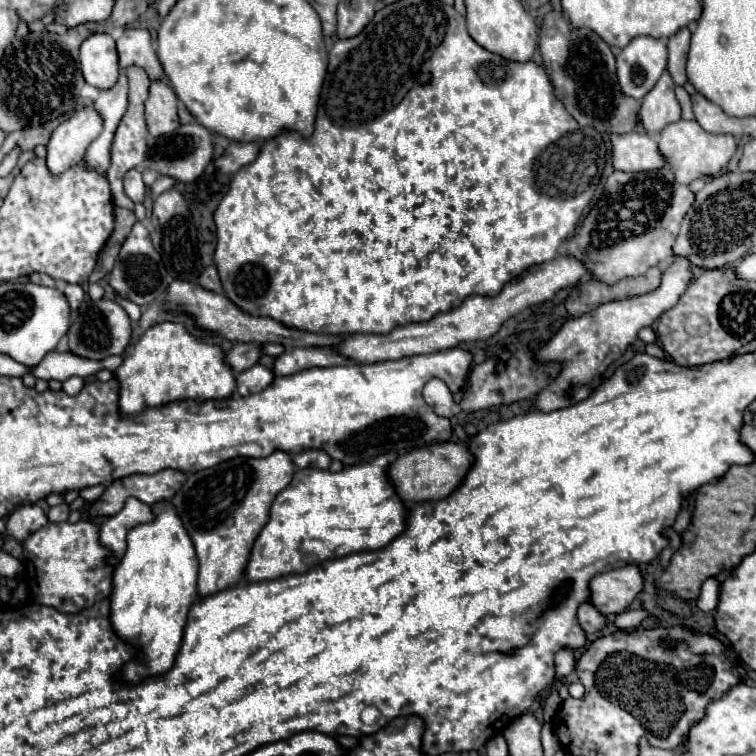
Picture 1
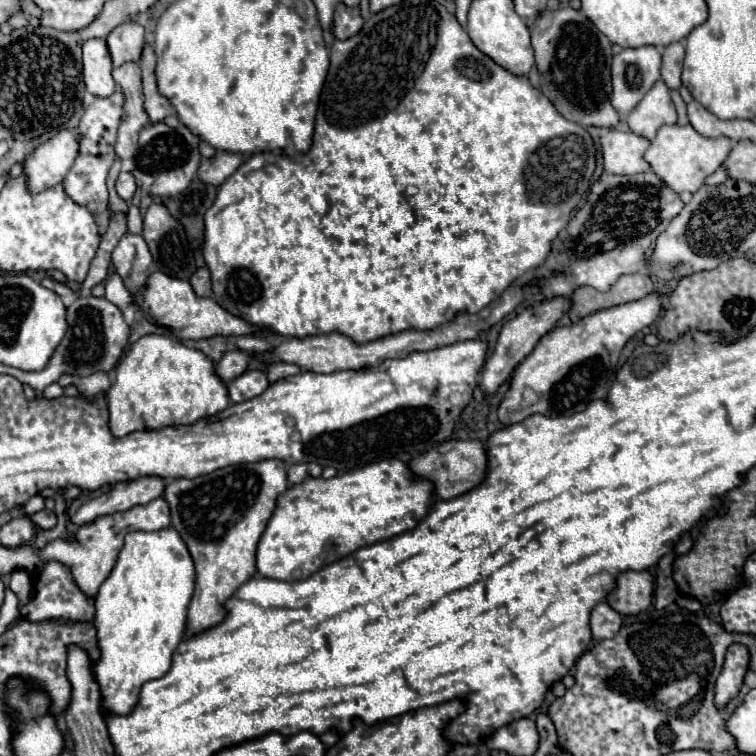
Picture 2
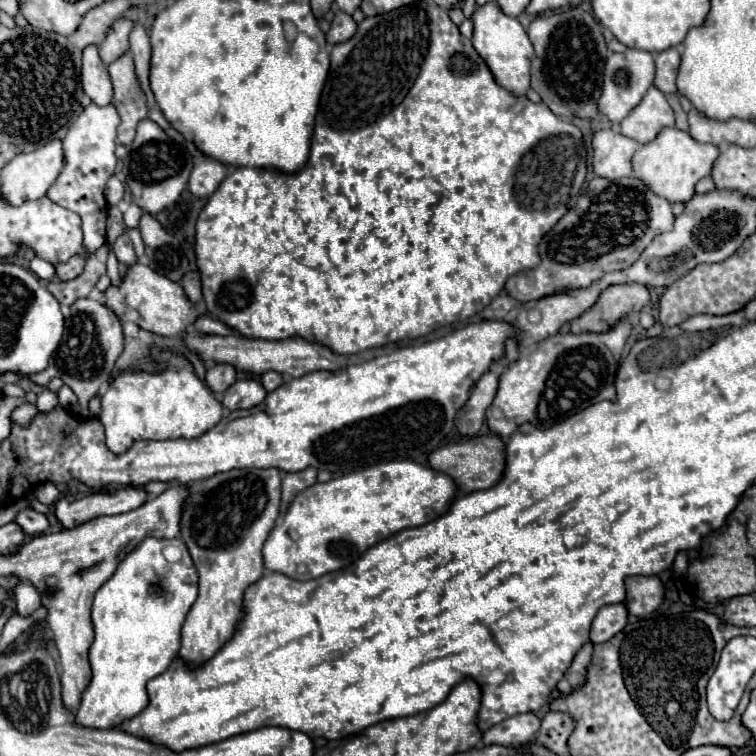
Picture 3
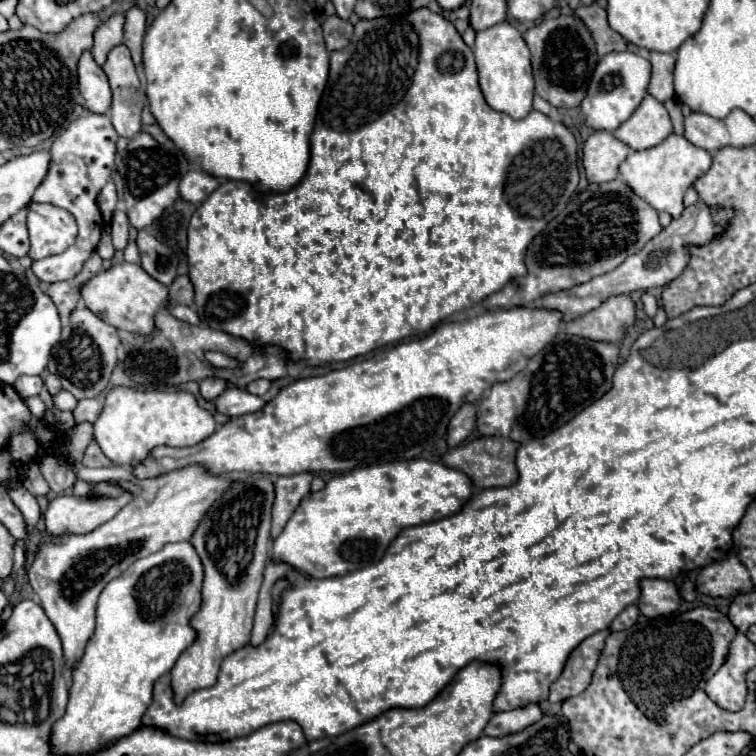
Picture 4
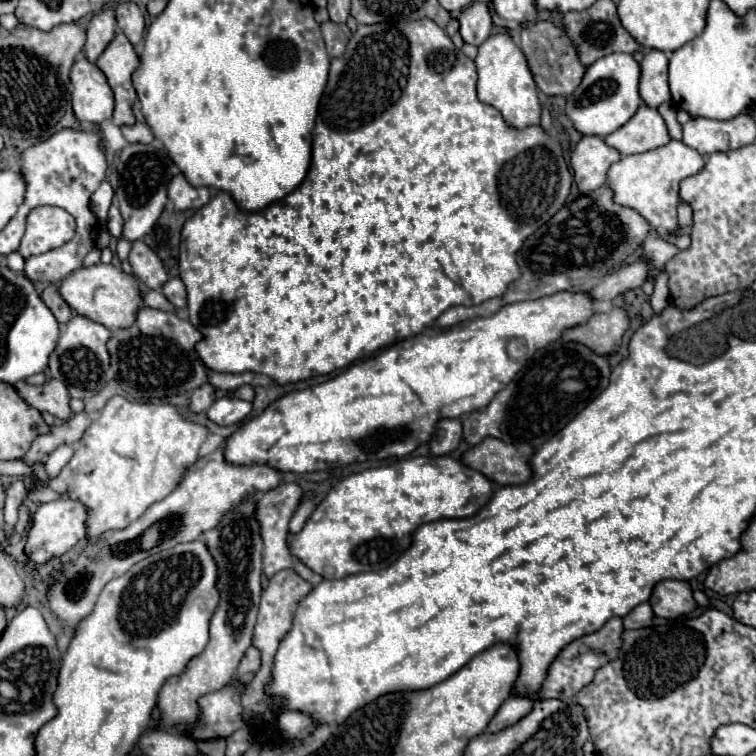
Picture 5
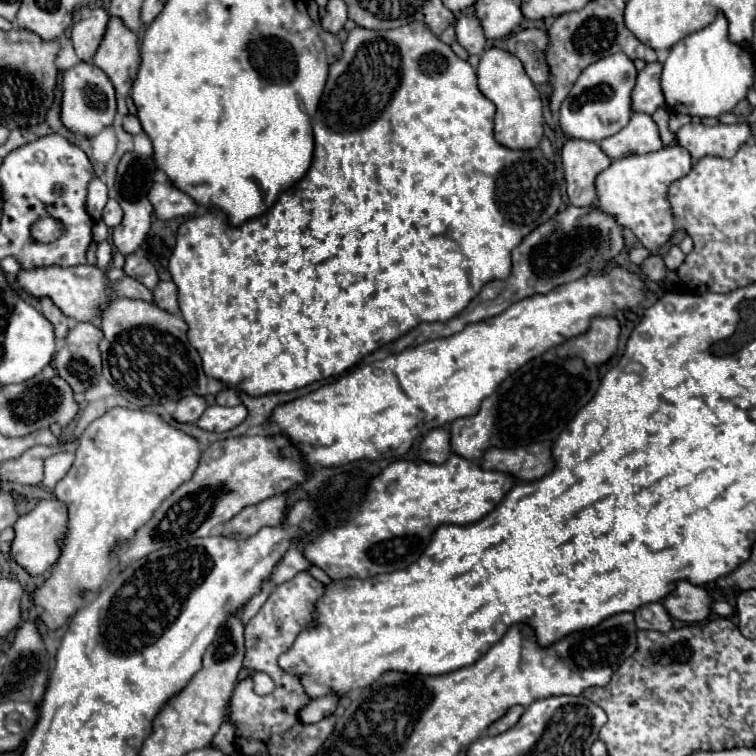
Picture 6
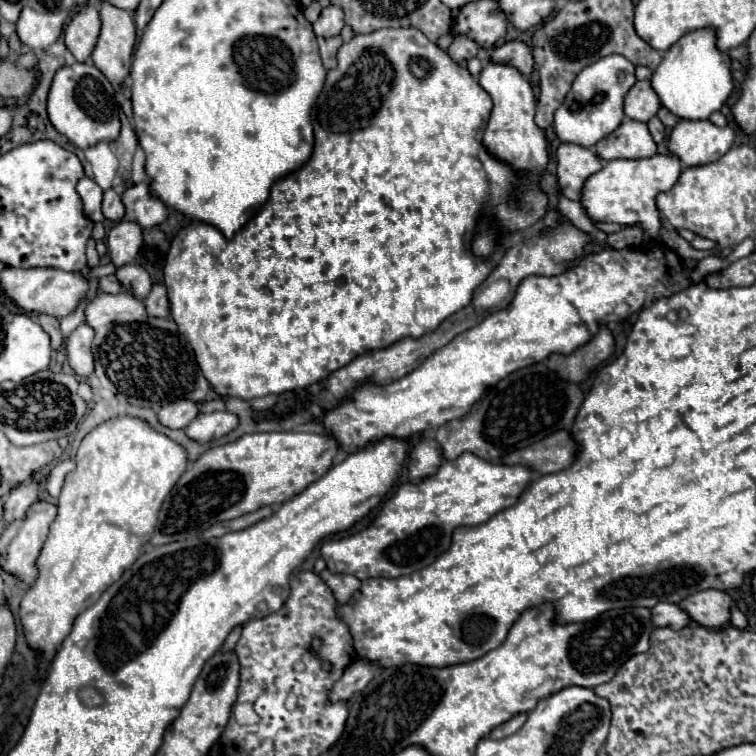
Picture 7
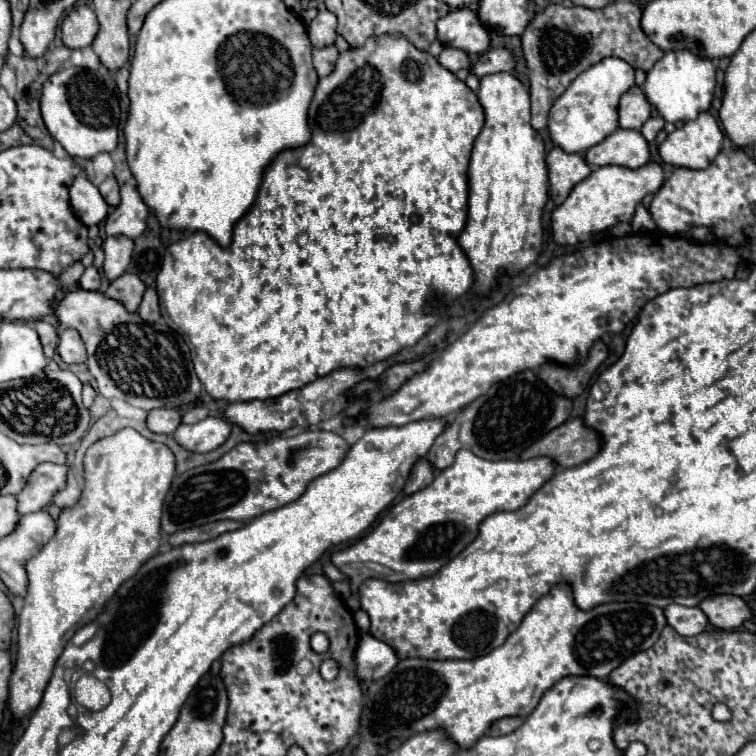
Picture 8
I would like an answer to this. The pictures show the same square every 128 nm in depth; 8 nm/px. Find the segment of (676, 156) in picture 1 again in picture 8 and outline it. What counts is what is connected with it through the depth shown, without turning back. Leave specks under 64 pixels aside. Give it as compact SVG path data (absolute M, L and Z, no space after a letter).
M648 162L642 168L630 170L624 166L600 166L586 180L574 186L570 196L552 214L552 230L556 244L586 244L592 234L606 232L618 222L630 222L636 206L646 194L654 194L666 182L664 168Z

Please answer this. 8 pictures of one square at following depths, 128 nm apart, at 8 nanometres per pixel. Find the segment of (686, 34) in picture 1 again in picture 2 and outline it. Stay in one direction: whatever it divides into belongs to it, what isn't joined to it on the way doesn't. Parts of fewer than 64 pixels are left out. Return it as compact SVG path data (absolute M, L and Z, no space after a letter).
M672 42L662 52L662 80L668 88L680 88L680 72L684 62L682 42Z

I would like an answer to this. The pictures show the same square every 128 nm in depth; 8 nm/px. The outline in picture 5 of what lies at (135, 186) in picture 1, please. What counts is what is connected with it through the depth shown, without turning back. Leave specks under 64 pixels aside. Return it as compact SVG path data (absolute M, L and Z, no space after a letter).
M104 180L102 184L100 184L100 188L94 192L94 196L92 196L92 202L90 202L90 208L92 208L92 212L96 214L96 218L104 224L106 222L106 218L108 218L108 208L110 208L110 204L112 204L112 196L114 196L114 190L112 190L112 186Z

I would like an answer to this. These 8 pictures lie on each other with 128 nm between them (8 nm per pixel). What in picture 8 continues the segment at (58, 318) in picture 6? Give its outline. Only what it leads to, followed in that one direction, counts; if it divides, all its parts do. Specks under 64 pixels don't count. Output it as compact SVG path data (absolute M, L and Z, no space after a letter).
M36 320L34 328L36 328L38 336L40 336L40 342L44 346L46 358L52 358L54 352L56 352L56 344L58 344L58 332L56 332L56 328L50 322L44 322L44 320Z

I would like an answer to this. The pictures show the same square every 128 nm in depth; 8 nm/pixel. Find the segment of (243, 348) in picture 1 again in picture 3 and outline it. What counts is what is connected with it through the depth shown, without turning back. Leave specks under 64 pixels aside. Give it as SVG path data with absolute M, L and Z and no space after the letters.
M210 364L206 372L206 384L212 388L214 394L222 394L228 386L238 380L234 366L230 364Z

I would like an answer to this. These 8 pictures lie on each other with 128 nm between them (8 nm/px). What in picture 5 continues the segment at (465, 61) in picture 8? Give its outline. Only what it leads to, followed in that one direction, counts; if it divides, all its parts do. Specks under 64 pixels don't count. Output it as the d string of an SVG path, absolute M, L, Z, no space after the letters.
M474 2L460 14L460 34L464 42L480 46L492 32L492 14L486 2Z

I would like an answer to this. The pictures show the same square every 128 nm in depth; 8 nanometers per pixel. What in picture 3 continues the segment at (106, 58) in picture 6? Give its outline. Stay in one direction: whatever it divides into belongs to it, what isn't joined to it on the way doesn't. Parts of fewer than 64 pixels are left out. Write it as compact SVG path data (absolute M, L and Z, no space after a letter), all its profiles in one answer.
M128 52L116 62L112 62L108 66L108 72L114 84L114 104L122 120L118 126L118 140L122 146L130 146L134 140L138 122L148 116L146 98L134 74L132 54Z

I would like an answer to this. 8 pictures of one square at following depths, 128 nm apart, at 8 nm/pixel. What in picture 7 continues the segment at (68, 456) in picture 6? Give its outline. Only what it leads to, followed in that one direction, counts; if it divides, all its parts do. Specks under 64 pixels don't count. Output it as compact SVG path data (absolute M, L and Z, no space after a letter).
M60 460L58 464L52 466L52 470L48 472L48 480L46 480L46 490L50 496L58 498L60 490L62 490L62 484L64 484L64 478L68 472L72 472L76 468L74 460Z

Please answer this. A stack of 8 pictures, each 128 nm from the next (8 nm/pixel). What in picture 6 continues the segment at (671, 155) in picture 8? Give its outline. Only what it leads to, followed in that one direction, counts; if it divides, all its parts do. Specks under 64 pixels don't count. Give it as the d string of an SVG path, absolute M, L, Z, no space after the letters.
M702 122L686 124L678 132L678 144L684 146L690 154L692 160L700 160L704 156L722 156L722 158L732 158L738 148L750 138L750 126L748 124L718 124L718 126L704 126Z

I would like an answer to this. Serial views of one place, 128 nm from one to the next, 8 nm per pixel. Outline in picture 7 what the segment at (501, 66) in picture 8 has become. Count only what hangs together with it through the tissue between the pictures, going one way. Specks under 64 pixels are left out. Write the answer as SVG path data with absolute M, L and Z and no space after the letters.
M512 40L504 42L492 52L492 62L498 64L512 64L516 66L522 74L530 74L534 70L534 58L528 42L522 40Z

